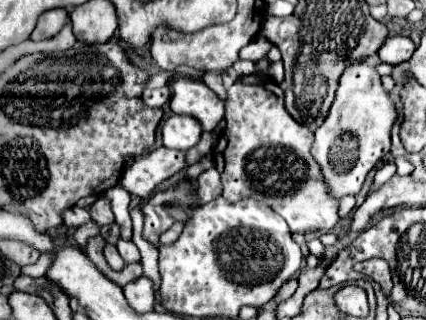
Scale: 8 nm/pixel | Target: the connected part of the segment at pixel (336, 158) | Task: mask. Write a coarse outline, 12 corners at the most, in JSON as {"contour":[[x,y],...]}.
{"contour":[[363,61],[339,79],[311,155],[333,197],[389,153],[397,109]]}

